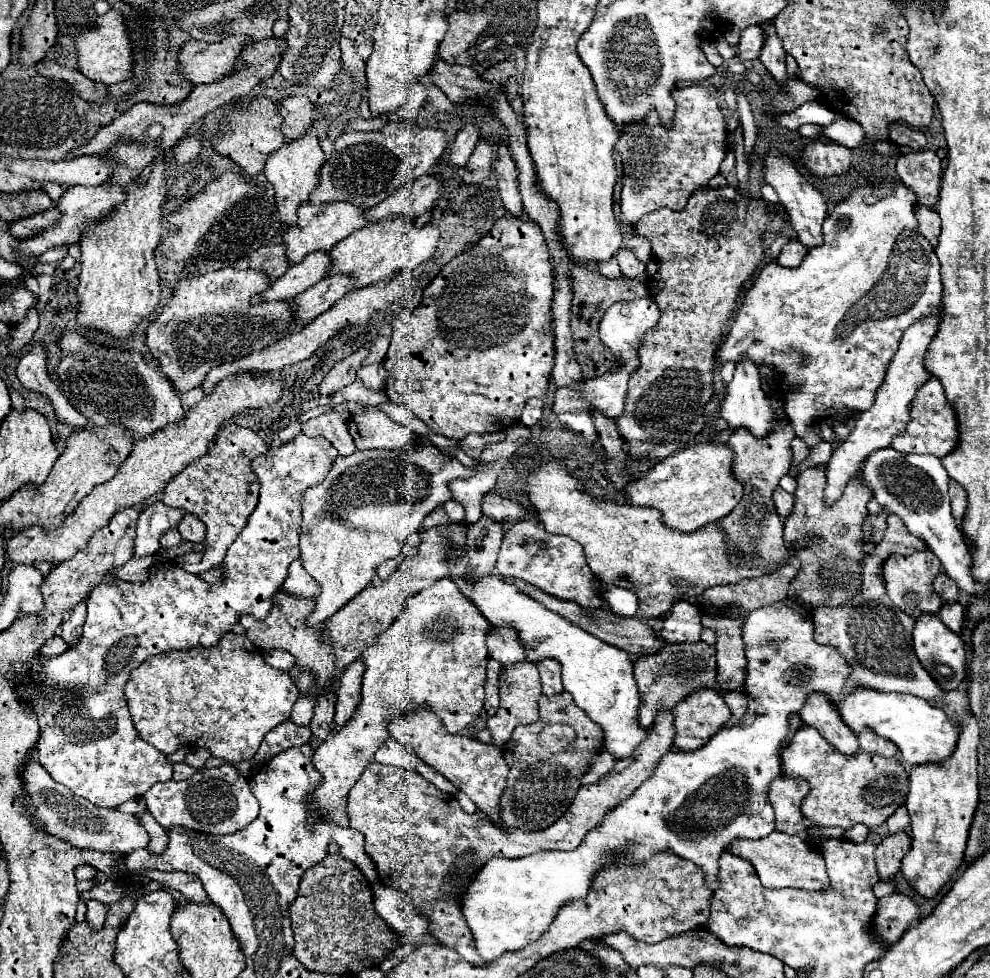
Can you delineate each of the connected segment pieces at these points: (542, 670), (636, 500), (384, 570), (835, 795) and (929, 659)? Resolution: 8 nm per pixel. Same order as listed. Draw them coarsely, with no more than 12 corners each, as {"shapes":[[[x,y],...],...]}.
{"shapes":[[[538,660],[543,693],[564,690],[560,666],[554,660]],[[702,442],[630,482],[632,506],[696,532],[742,498],[726,444]],[[396,556],[378,566],[380,580],[402,564],[404,556]],[[816,728],[782,750],[808,780],[802,814],[842,830],[880,826],[906,800],[894,758],[842,756]],[[938,614],[914,624],[914,652],[944,688],[964,680],[966,648]]]}

